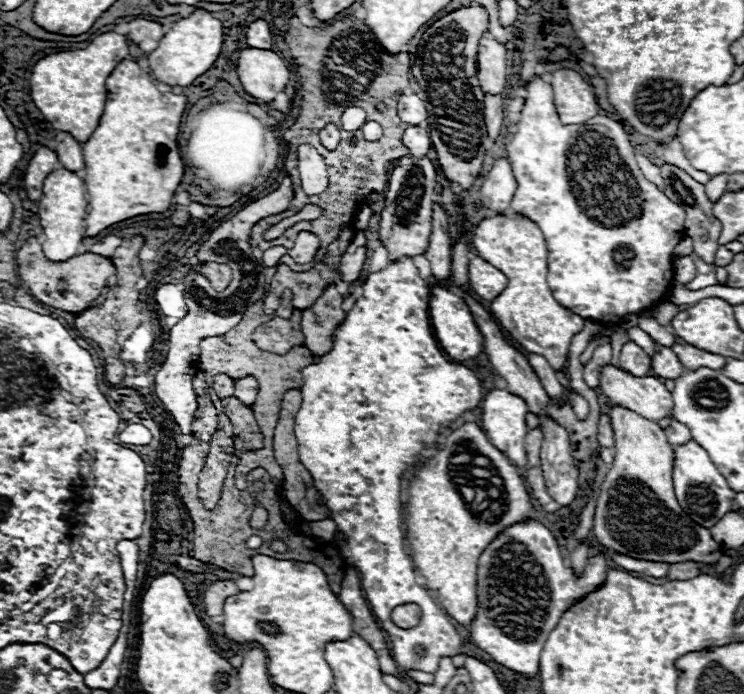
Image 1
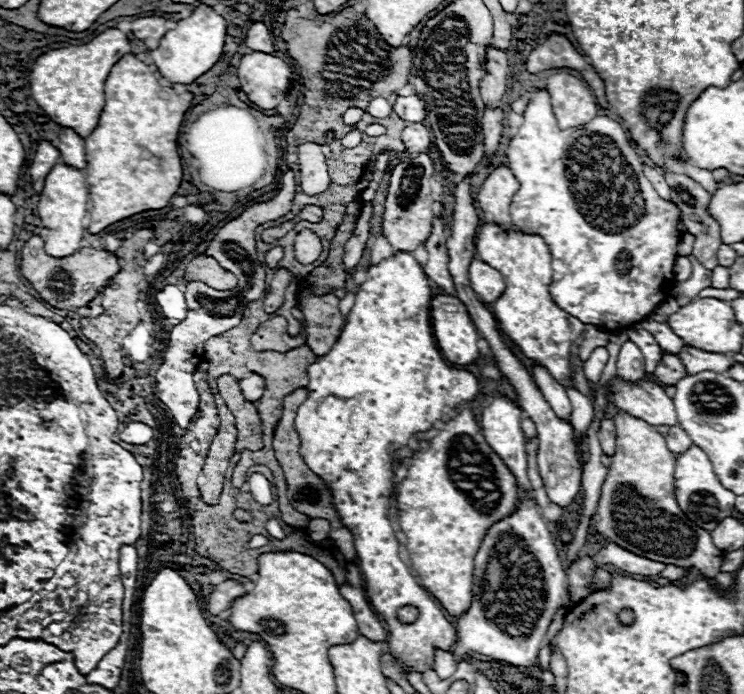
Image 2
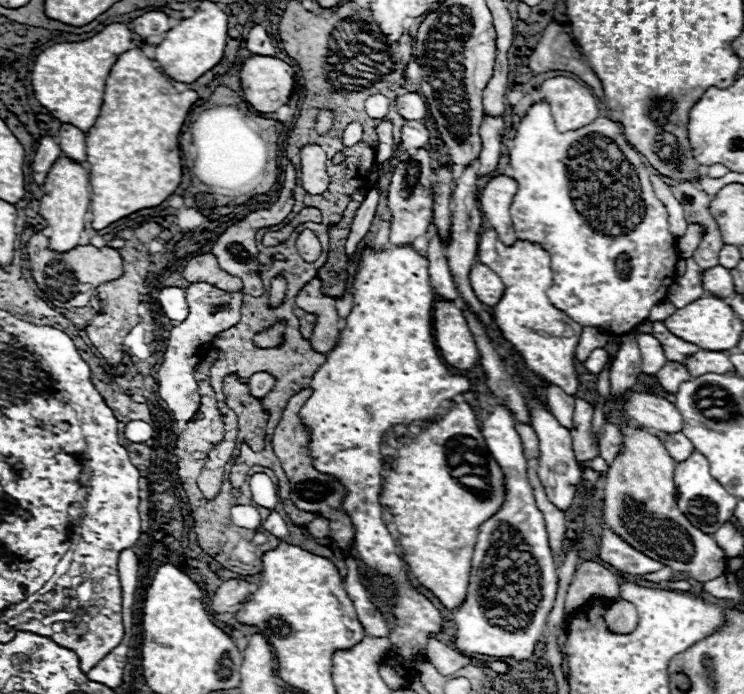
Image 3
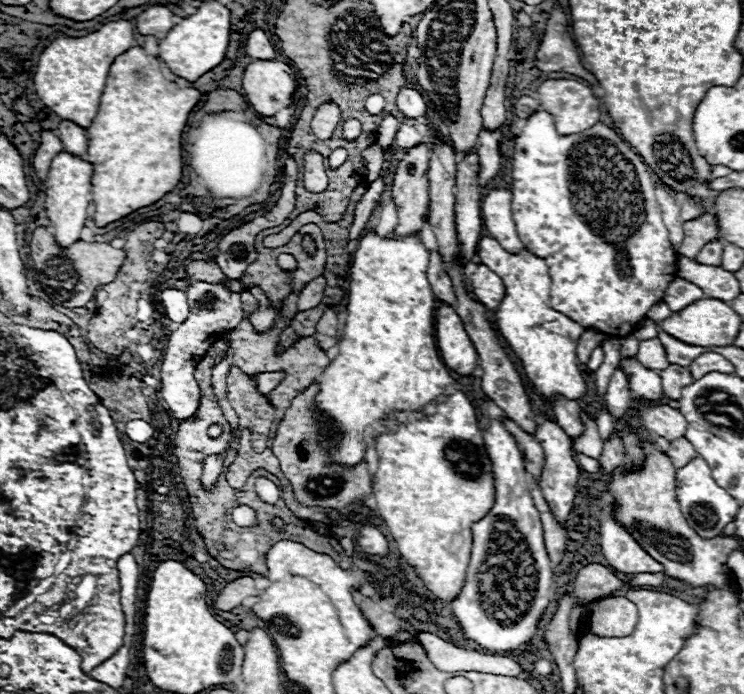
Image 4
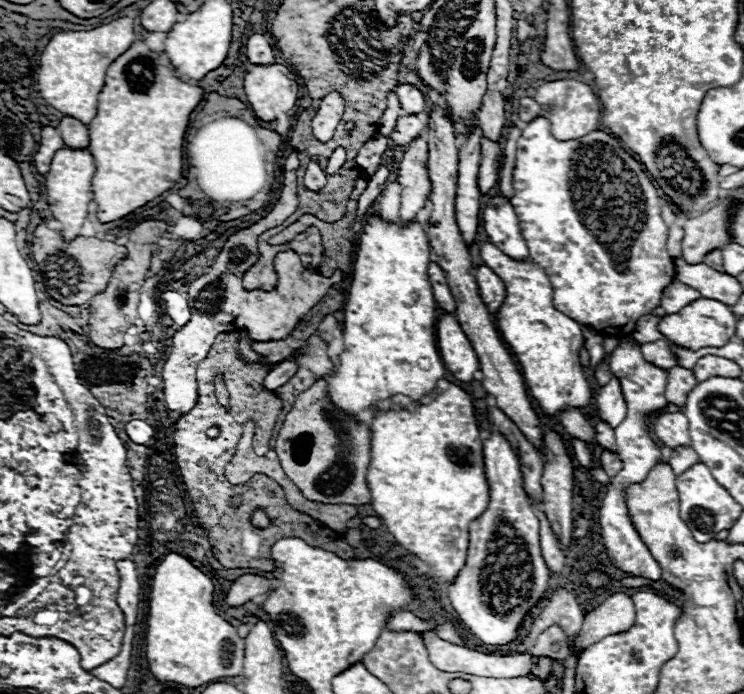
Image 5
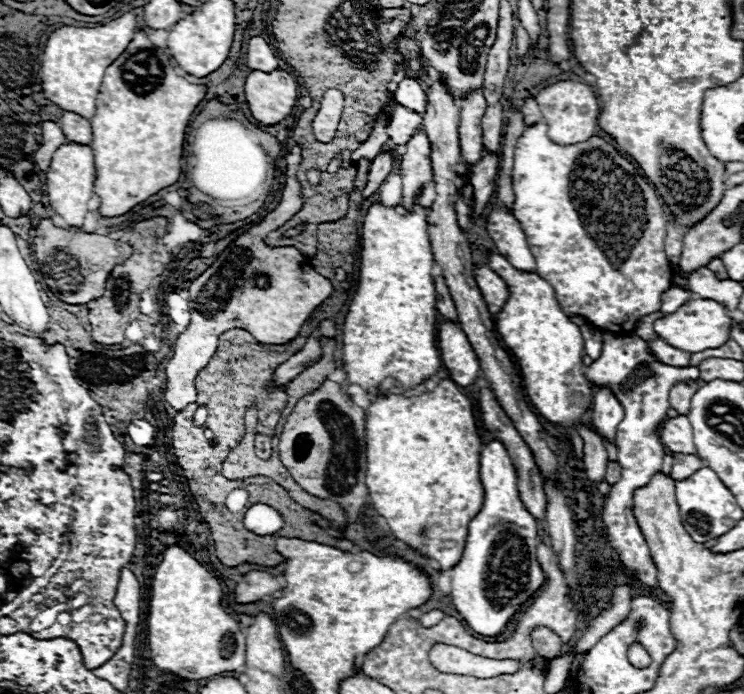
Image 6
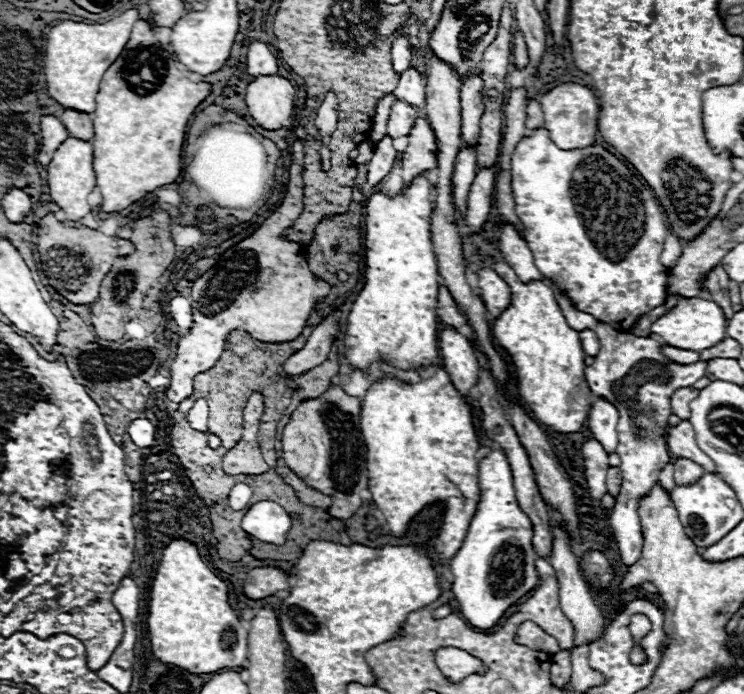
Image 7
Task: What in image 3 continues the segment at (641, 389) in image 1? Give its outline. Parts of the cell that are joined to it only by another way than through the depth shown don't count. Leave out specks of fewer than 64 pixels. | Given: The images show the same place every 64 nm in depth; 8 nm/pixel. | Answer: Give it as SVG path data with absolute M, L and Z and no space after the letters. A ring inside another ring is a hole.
M650 390L628 392L622 408L644 428L662 430L666 434L682 432L684 420L676 406Z

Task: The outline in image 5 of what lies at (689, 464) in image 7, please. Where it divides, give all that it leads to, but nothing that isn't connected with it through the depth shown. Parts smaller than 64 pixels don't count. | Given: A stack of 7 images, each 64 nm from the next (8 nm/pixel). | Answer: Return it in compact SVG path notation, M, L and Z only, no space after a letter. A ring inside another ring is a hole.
M676 448L676 450L672 450L670 466L672 466L676 476L680 472L686 472L688 468L692 468L692 464L698 464L698 462L700 462L700 458L692 448Z

